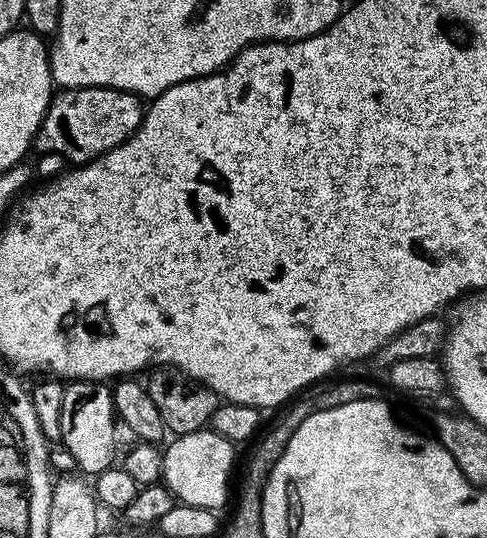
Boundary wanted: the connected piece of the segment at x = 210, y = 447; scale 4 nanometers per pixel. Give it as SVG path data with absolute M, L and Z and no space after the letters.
M213 429L194 431L170 440L163 456L162 482L178 502L190 507L220 509L227 503L227 486L231 483L231 466L235 463L236 444Z

